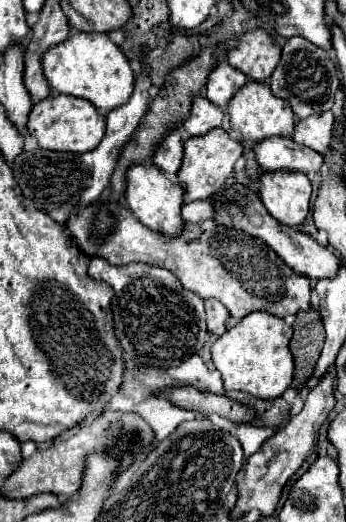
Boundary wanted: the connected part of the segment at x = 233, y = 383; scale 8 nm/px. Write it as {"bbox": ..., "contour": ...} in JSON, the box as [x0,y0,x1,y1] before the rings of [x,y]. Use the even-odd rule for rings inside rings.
{"bbox":[211,311,293,399],"contour":[[[265,311],[243,317],[235,327],[225,331],[211,347],[213,365],[223,377],[225,391],[243,391],[259,399],[281,397],[293,381],[293,355],[289,351],[291,327]]]}

